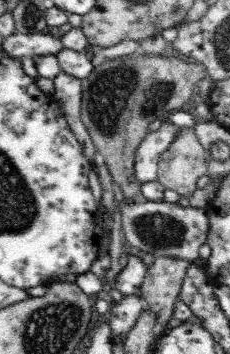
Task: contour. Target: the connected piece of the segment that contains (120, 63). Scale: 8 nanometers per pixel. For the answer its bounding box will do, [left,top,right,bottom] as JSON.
[81,51,211,204]

